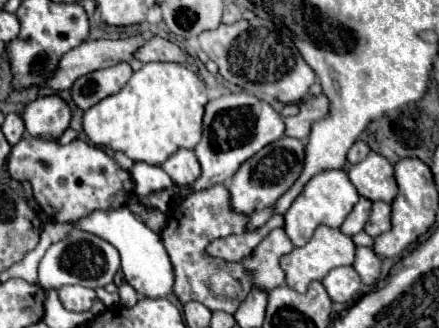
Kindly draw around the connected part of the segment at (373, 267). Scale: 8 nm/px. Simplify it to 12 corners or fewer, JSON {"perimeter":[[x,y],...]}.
{"perimeter":[[356,246],[354,270],[362,282],[374,286],[380,258],[368,246]]}

